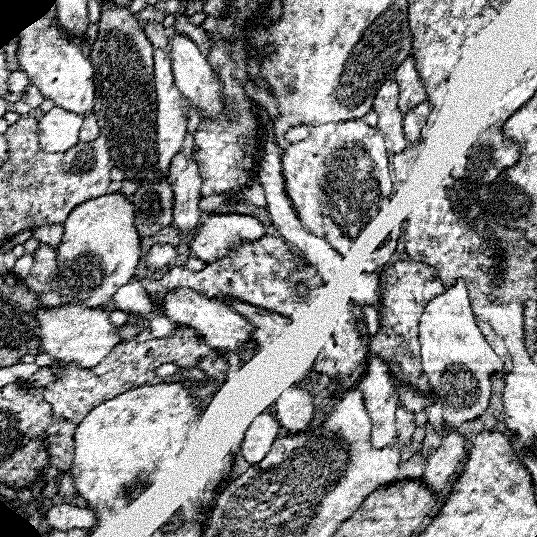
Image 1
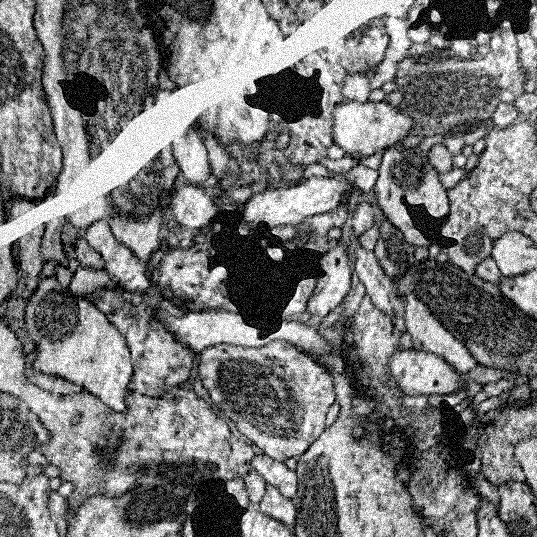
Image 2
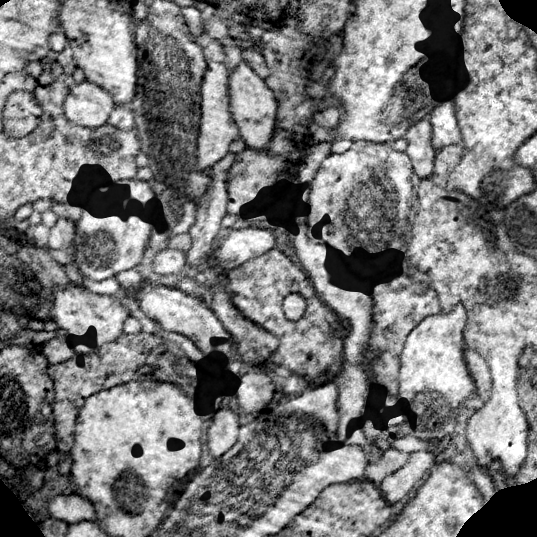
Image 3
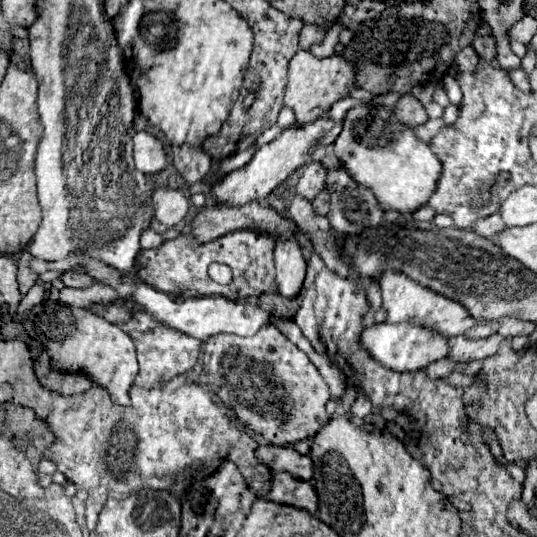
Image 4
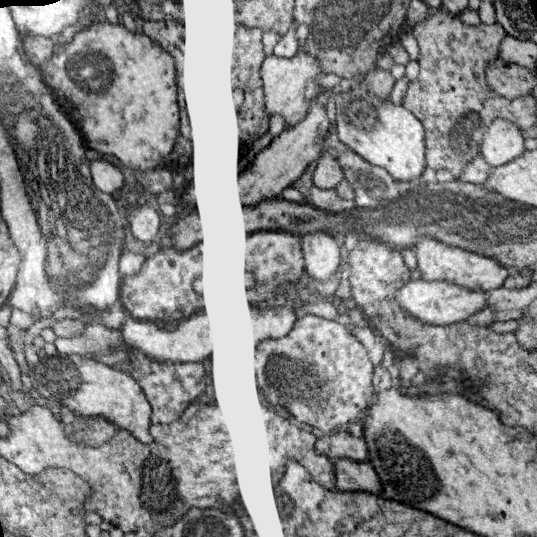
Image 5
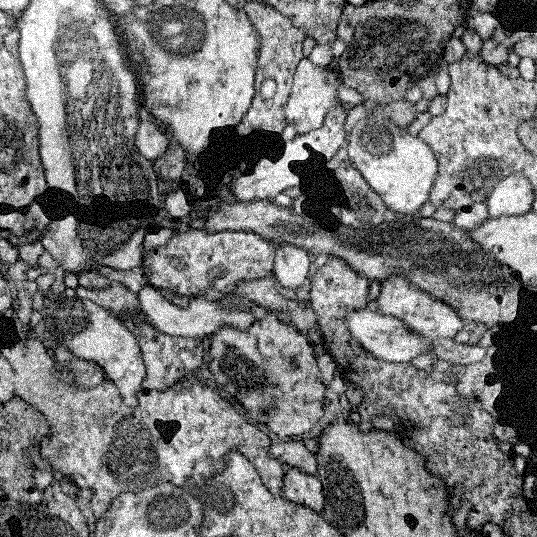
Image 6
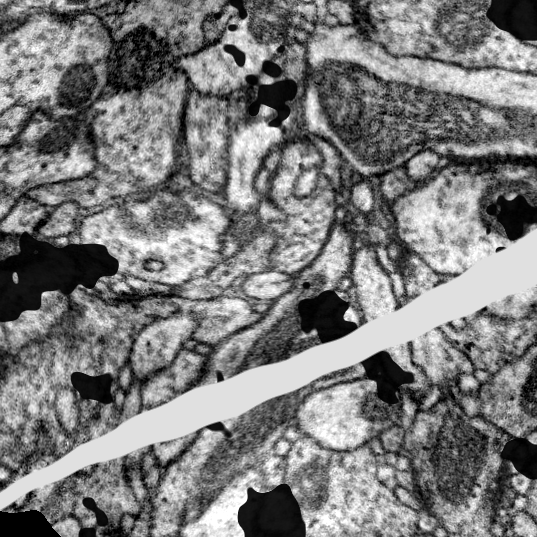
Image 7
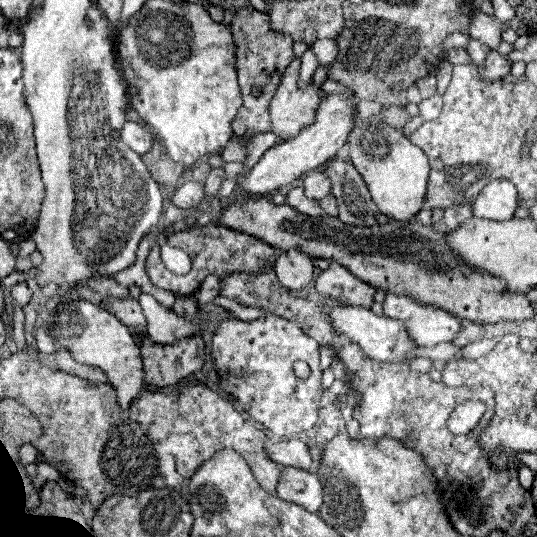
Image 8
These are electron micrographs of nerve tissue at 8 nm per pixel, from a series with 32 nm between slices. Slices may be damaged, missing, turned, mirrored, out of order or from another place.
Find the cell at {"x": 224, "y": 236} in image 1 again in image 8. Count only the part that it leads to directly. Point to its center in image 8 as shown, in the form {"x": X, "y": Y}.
{"x": 294, "y": 270}

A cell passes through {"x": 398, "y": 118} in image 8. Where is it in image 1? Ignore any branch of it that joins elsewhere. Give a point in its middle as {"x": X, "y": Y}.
{"x": 44, "y": 267}

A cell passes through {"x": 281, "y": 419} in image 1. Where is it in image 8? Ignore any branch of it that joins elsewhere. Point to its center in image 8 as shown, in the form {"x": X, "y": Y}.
{"x": 192, "y": 193}

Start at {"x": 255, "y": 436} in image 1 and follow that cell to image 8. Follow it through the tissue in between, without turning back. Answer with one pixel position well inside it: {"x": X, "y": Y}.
{"x": 134, "y": 135}

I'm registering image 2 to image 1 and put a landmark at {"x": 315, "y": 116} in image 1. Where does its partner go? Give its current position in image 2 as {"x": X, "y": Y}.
{"x": 331, "y": 432}

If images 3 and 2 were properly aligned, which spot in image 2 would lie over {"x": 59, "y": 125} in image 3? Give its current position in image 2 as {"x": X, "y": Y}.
{"x": 515, "y": 221}

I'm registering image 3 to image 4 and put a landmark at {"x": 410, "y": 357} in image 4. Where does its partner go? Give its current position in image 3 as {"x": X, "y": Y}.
{"x": 261, "y": 100}

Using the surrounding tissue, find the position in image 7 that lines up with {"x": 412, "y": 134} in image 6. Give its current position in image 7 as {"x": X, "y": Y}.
{"x": 370, "y": 440}

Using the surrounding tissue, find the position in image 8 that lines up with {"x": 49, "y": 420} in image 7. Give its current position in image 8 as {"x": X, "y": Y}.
{"x": 476, "y": 436}

